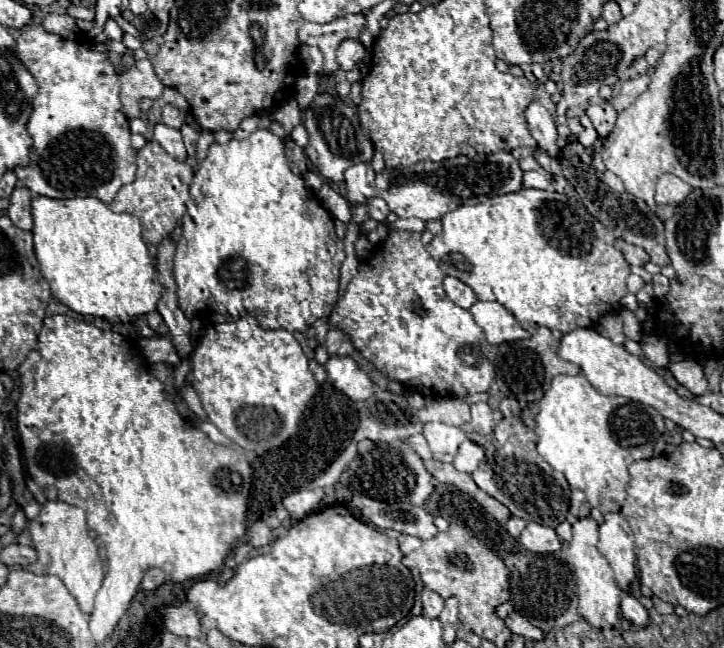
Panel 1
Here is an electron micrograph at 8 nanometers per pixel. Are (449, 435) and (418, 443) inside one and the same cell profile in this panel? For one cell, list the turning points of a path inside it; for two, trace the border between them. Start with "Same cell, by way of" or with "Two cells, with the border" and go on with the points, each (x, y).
Two cells, with the border (421, 432), (421, 434), (423, 434), (423, 436), (426, 438), (426, 443), (428, 443), (428, 445)

